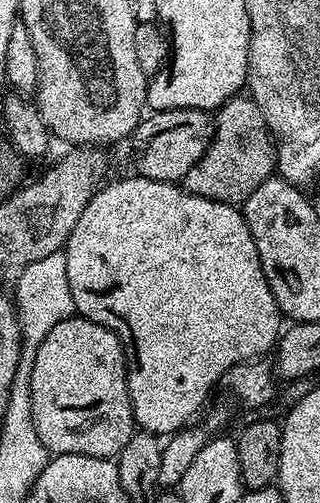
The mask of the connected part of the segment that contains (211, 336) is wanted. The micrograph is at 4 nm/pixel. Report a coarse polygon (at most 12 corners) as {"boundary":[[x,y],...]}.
{"boundary":[[138,173],[67,238],[136,428],[188,426],[281,312],[238,206]]}

